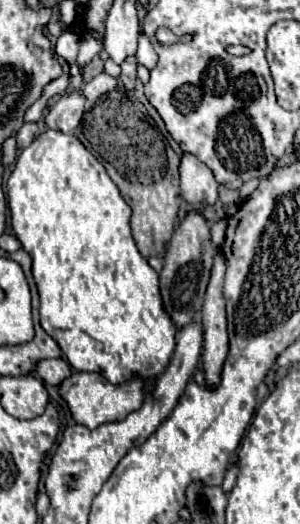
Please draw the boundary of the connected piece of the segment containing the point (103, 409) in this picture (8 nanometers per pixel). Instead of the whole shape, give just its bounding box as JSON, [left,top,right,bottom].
[58,372,144,428]

